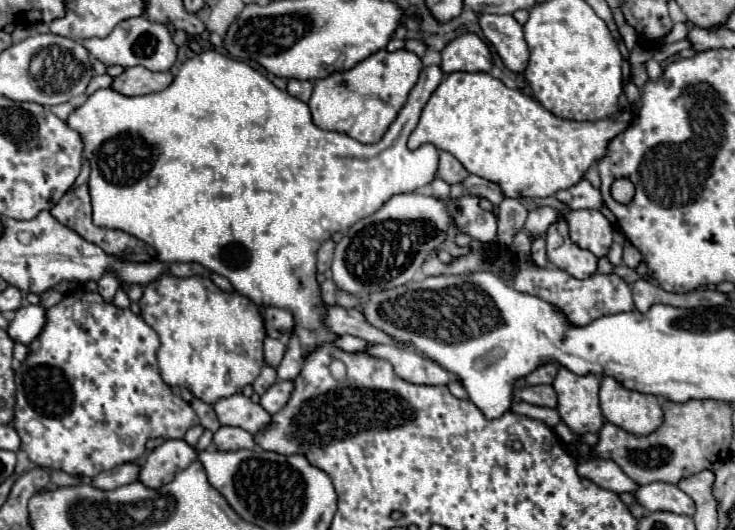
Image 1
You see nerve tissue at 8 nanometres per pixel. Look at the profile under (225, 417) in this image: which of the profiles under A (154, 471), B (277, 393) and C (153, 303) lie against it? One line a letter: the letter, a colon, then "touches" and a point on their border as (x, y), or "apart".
A: apart
B: touches (265, 409)
C: touches (227, 396)

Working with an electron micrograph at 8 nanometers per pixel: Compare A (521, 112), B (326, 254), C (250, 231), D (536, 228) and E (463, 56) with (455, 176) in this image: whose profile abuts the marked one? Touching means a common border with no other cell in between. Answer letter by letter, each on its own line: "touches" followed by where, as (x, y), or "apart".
A: touches (456, 159)
B: apart
C: touches (437, 163)
D: apart
E: apart

